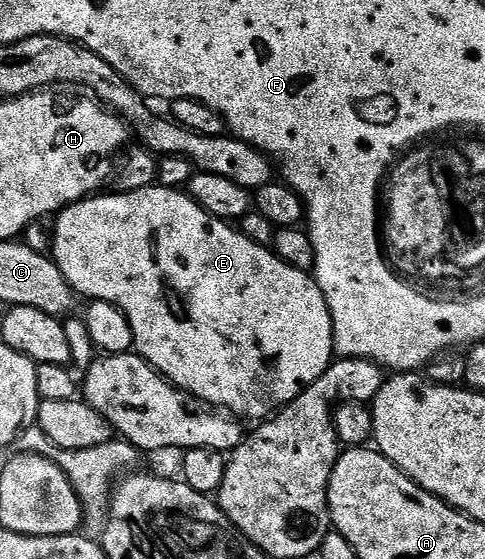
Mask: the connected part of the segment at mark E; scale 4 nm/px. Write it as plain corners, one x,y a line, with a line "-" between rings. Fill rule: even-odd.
152,186
136,192
119,192
114,194
115,196
103,195
96,194
85,200
78,200
76,204
69,205
54,217
55,265
80,297
87,296
86,298
91,300
113,302
129,317
135,335
134,351
149,361
180,392
187,392
190,396
196,396
198,400
214,404
216,408
226,410
236,417
248,416
249,419
255,420
254,422
259,422
270,417
284,404
292,404
307,387
325,374
336,355
335,321
322,290
308,273
287,264
275,255
272,249
263,248
257,242
253,242
242,230
232,226
228,221
209,215
186,191

